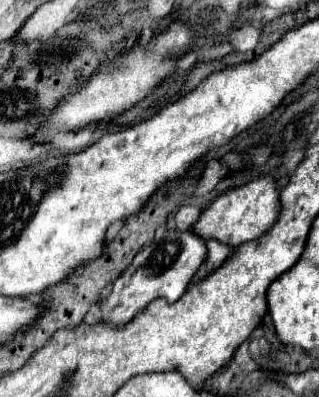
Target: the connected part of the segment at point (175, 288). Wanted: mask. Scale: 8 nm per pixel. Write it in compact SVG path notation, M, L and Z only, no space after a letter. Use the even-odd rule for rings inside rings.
M168 230L162 240L146 244L134 258L134 262L116 278L112 284L112 292L100 300L102 322L112 326L122 326L130 322L138 312L142 312L152 300L166 298L168 302L176 302L184 290L188 288L192 276L204 264L208 254L206 242L188 230Z

